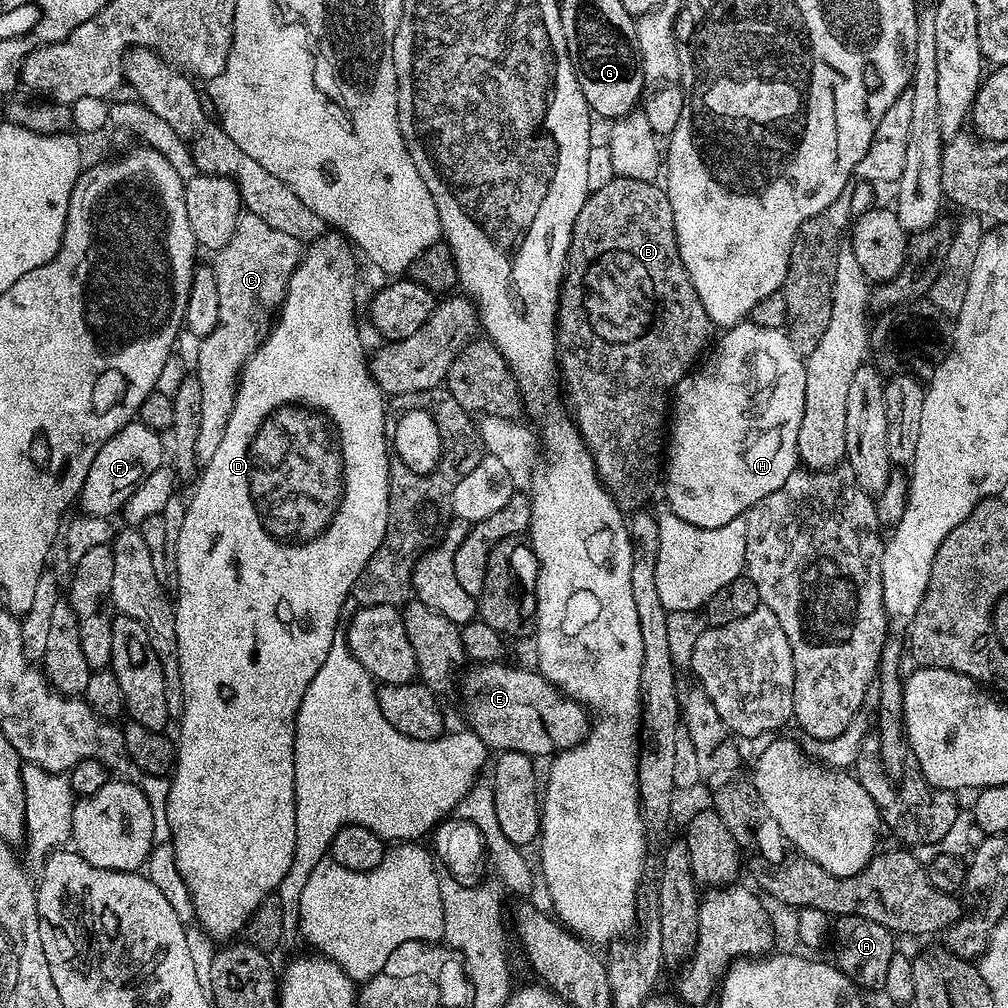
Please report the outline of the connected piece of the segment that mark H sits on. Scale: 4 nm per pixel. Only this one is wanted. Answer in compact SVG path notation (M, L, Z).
M751 322L735 324L727 329L724 336L711 349L712 357L703 361L704 368L697 367L695 371L680 379L674 389L674 415L670 420L670 443L666 448L666 484L668 480L668 500L671 511L678 514L686 522L699 528L717 528L726 526L726 522L741 519L748 509L753 508L758 501L766 498L766 494L774 494L790 478L790 474L798 468L799 427L802 426L803 410L806 406L806 374L805 357L796 351L790 342L787 331L775 328L766 330Z

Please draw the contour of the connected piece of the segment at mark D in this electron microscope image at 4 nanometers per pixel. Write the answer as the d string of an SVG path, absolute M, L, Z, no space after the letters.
M328 230L317 240L311 241L303 253L300 265L296 267L288 280L288 288L284 291L284 303L278 309L278 319L275 321L272 331L268 333L259 348L248 357L238 377L236 401L224 427L222 442L218 442L218 450L214 450L214 454L203 465L202 471L195 481L195 483L197 482L196 493L193 494L192 500L190 498L187 501L185 520L182 522L181 534L178 535L174 547L174 572L176 568L174 607L176 609L176 633L178 634L178 662L180 663L178 683L180 683L180 692L184 695L184 714L179 717L181 728L178 743L175 745L176 762L170 776L172 785L169 792L168 814L172 831L171 844L176 855L177 870L180 871L181 878L184 879L185 886L192 896L195 919L214 939L220 940L219 942L231 941L235 937L232 936L235 932L243 933L245 931L253 910L279 889L282 878L286 878L286 870L290 870L290 862L294 858L294 846L296 845L296 715L300 713L300 704L304 700L304 693L307 692L314 674L318 674L322 662L326 662L326 654L330 654L330 646L338 634L339 628L336 627L340 624L340 611L344 608L344 599L348 600L351 597L355 580L374 552L378 550L386 534L388 461L390 459L390 440L386 435L386 428L384 432L384 400L386 401L386 396L380 391L380 387L371 374L366 352L364 356L364 348L360 345L360 332L356 329L356 260L352 257L351 251L353 252L353 249L350 247L347 236L336 230Z

